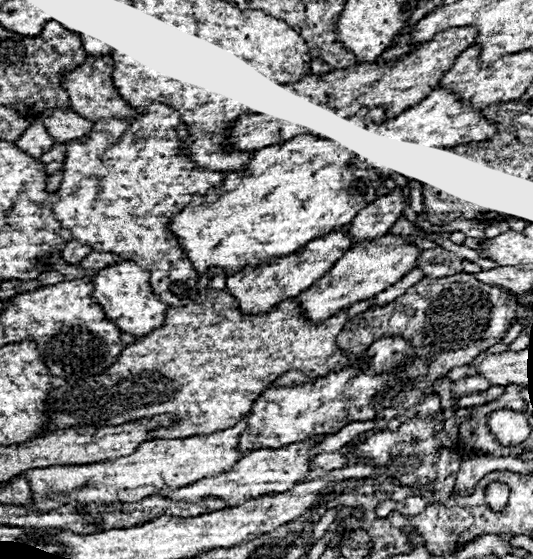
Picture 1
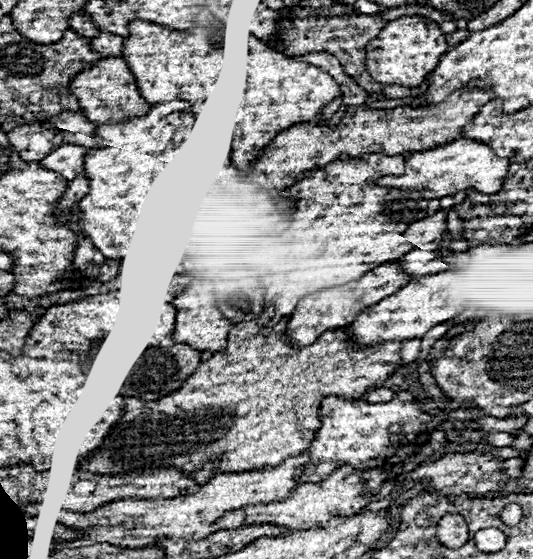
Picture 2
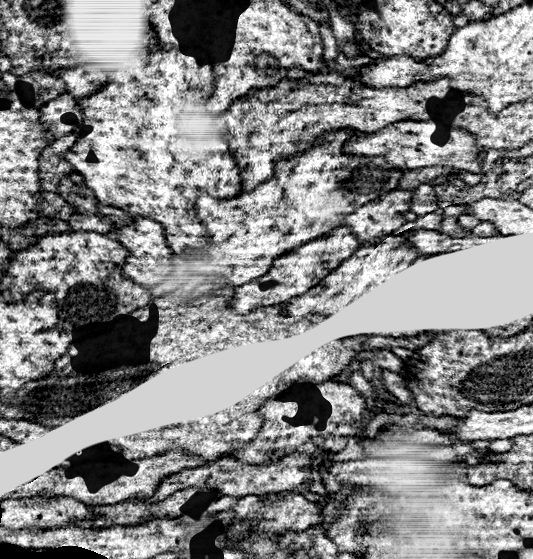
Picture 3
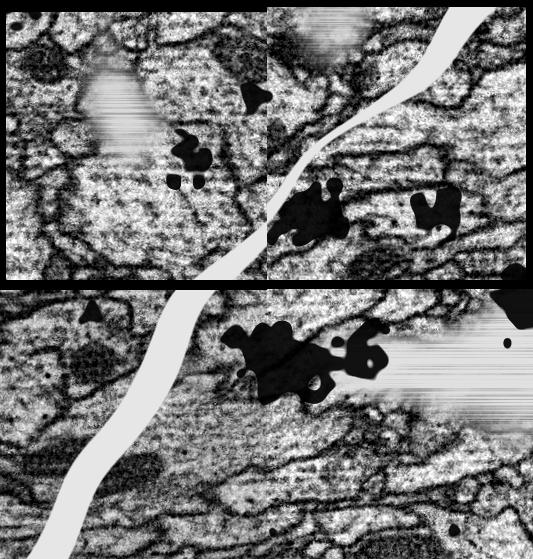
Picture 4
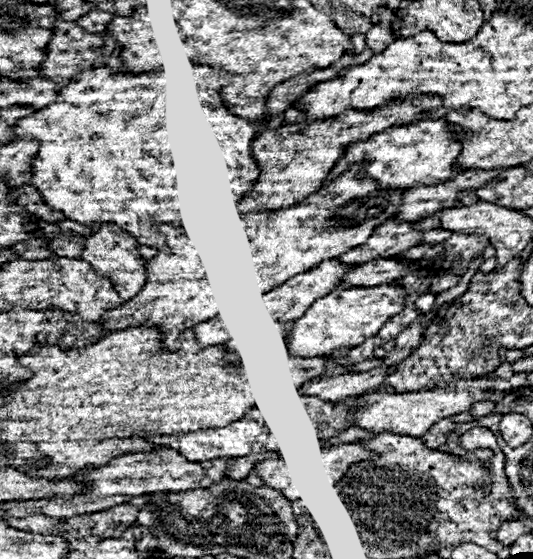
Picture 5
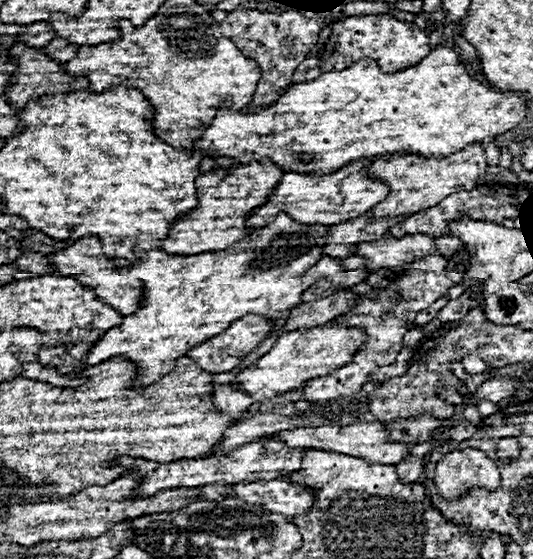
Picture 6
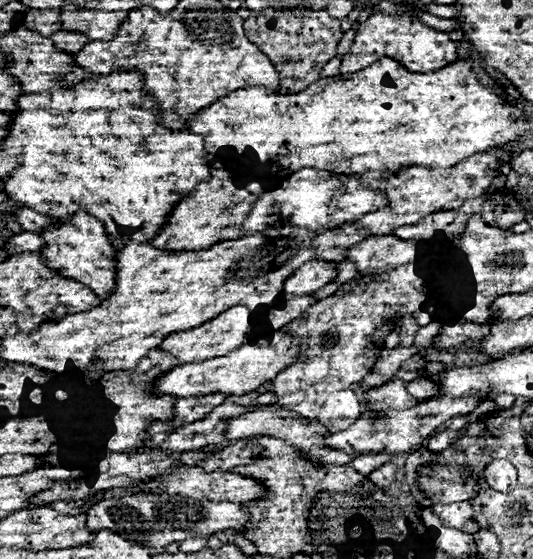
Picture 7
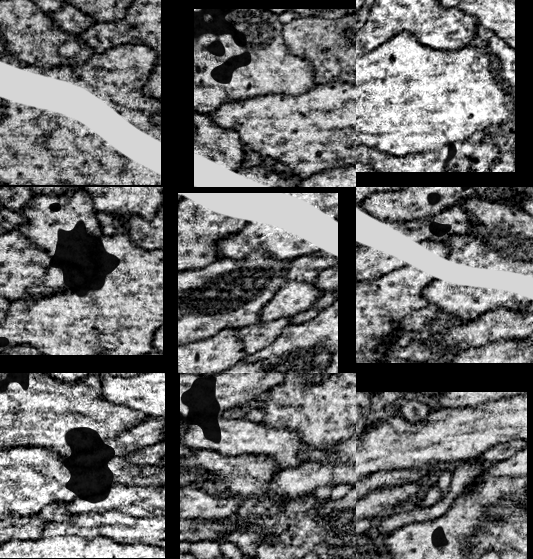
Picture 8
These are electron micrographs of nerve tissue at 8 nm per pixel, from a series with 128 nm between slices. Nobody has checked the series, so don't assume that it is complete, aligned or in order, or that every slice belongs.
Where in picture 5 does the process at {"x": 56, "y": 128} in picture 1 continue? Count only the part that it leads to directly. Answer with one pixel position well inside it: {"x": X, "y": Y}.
{"x": 31, "y": 92}

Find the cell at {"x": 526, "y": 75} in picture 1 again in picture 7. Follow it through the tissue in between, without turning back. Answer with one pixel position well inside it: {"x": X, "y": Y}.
{"x": 414, "y": 192}

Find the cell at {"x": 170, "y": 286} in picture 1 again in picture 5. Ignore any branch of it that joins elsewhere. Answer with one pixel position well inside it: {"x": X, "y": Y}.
{"x": 114, "y": 150}

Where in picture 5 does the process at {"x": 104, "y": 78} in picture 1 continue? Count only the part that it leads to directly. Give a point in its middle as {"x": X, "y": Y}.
{"x": 73, "y": 50}

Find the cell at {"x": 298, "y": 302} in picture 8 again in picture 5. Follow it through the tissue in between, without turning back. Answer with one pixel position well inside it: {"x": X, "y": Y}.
{"x": 393, "y": 238}

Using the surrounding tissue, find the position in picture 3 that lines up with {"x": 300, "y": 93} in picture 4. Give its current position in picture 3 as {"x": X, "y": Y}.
{"x": 290, "y": 24}

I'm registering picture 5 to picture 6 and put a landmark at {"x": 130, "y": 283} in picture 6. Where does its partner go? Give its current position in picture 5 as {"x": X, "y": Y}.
{"x": 117, "y": 259}

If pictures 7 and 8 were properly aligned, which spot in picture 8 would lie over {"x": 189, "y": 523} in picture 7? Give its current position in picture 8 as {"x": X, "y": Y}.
{"x": 197, "y": 536}

